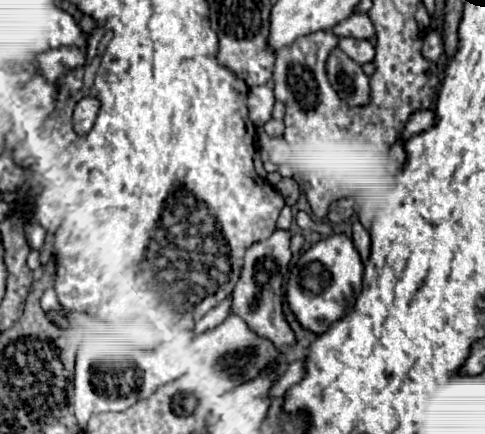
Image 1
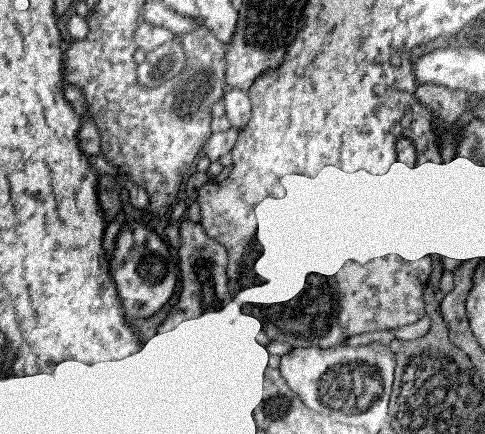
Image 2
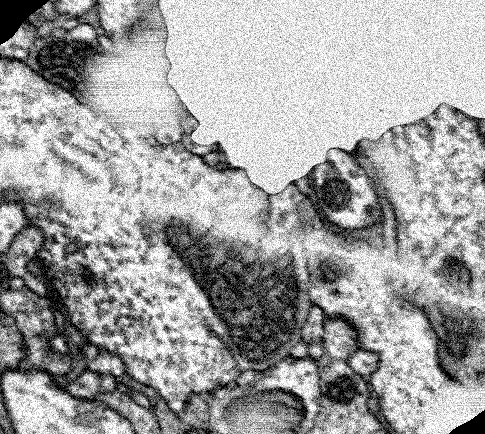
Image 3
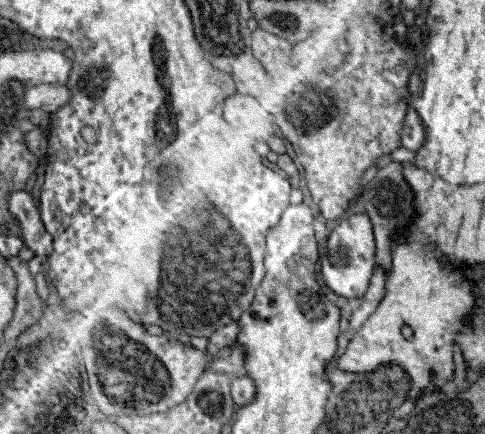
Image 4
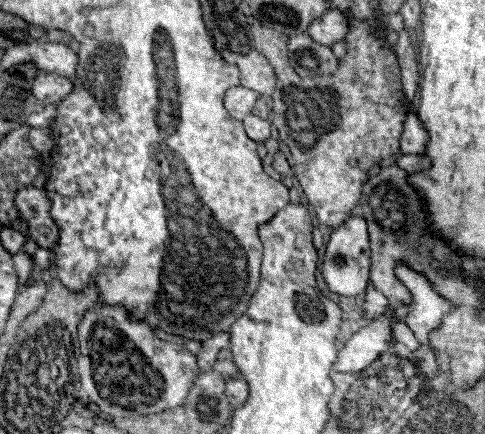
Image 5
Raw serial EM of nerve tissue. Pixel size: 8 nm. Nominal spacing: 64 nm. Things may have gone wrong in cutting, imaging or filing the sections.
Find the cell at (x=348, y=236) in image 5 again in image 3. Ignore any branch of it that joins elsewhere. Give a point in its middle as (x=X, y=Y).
(x=346, y=193)

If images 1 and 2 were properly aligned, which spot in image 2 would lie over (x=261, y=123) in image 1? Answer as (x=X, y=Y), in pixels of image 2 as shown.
(x=233, y=127)

